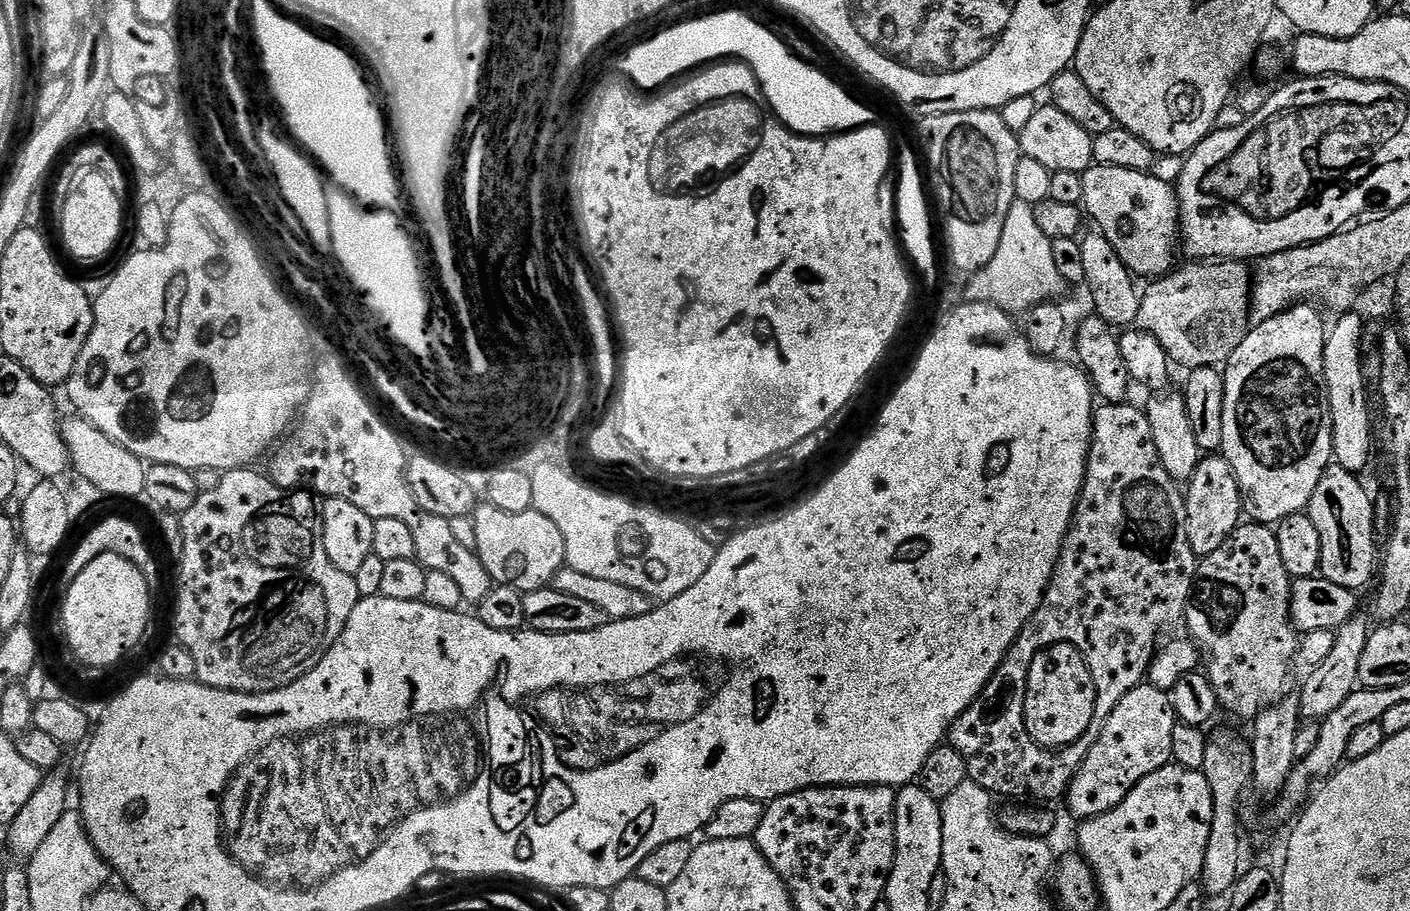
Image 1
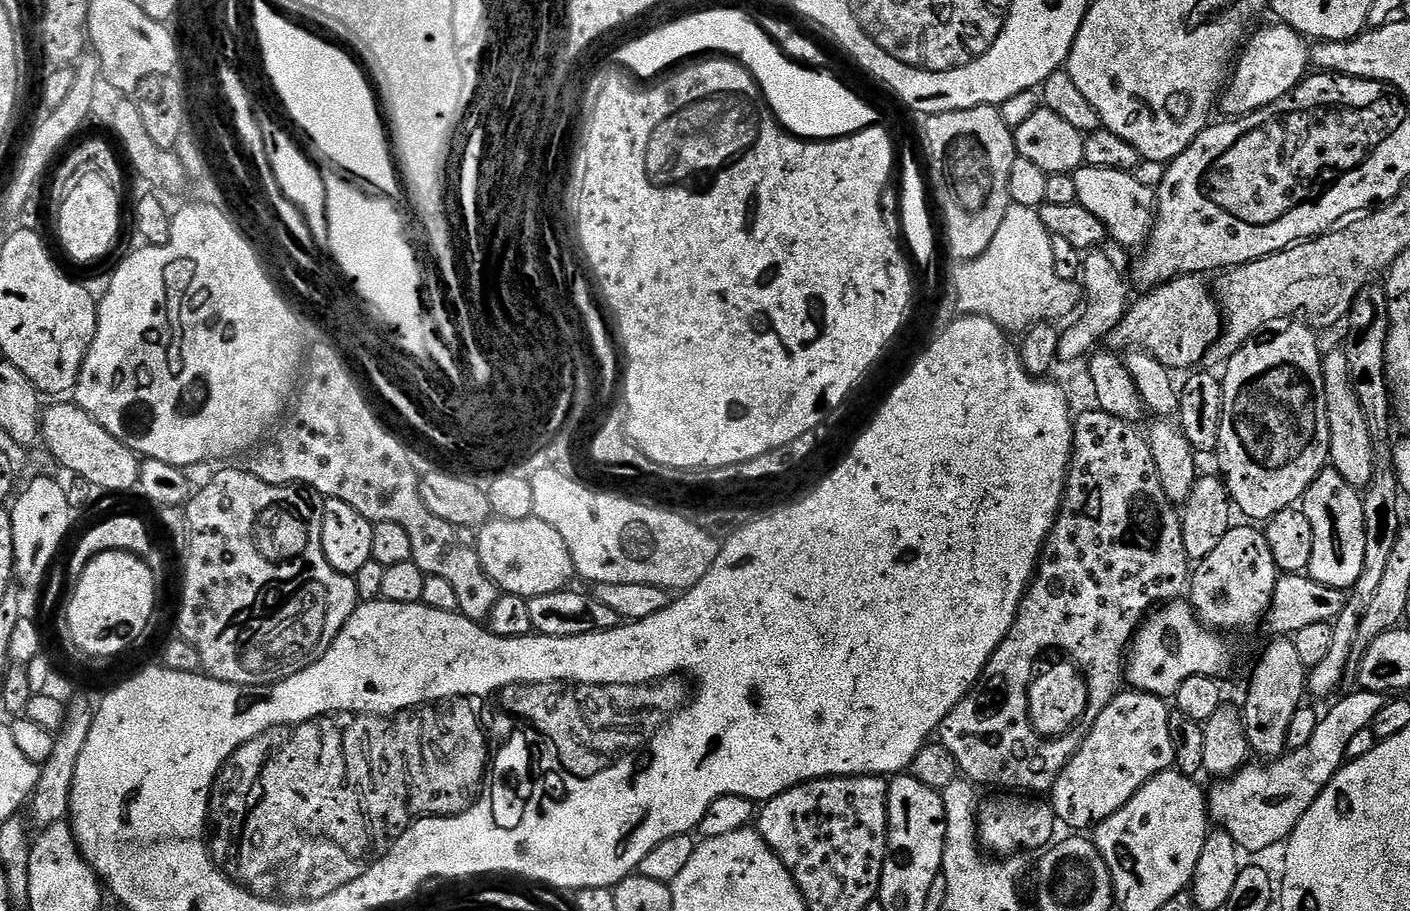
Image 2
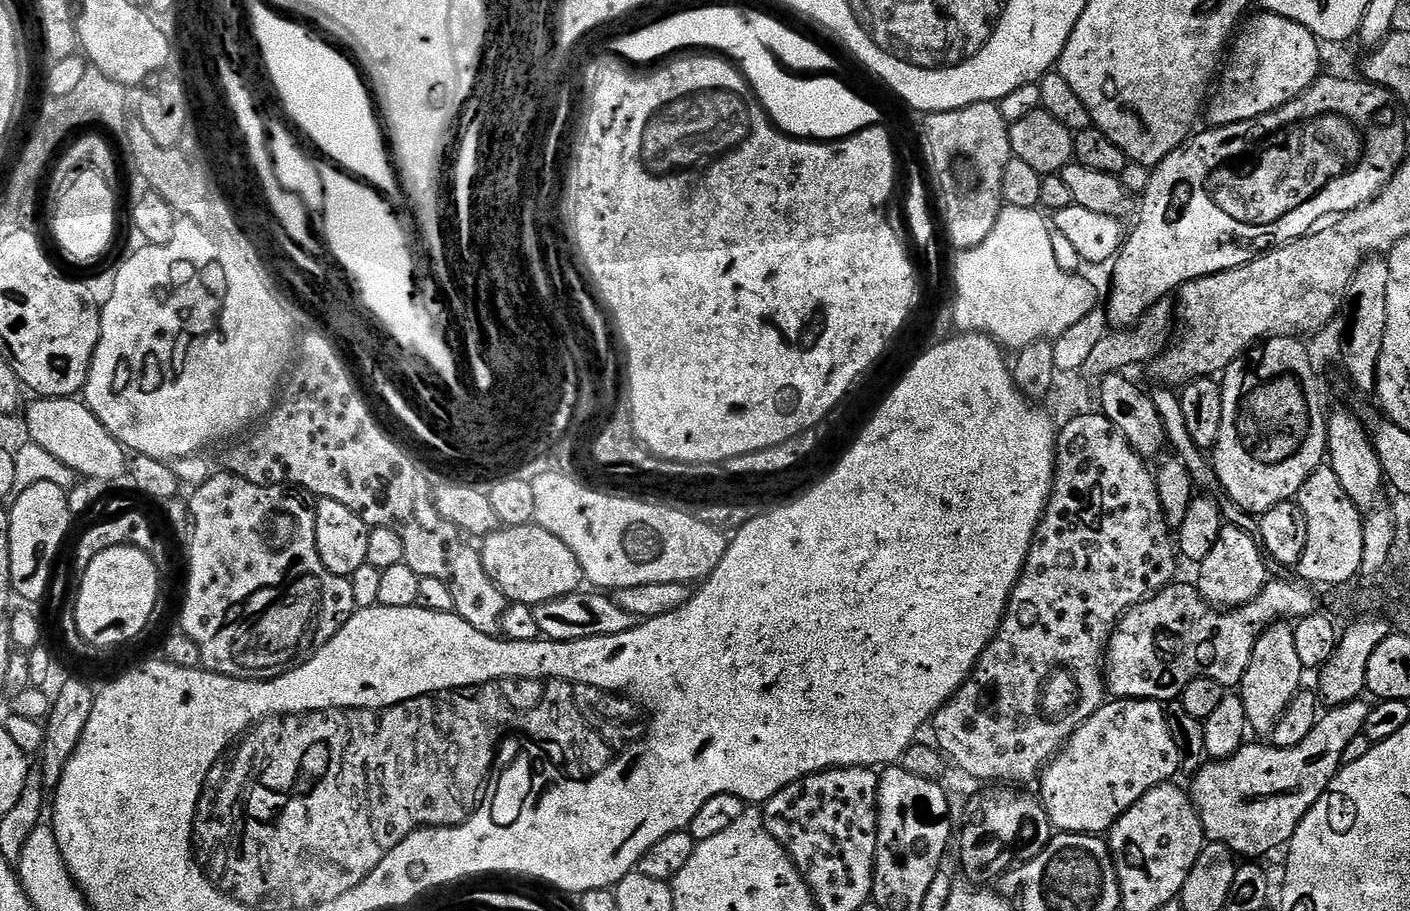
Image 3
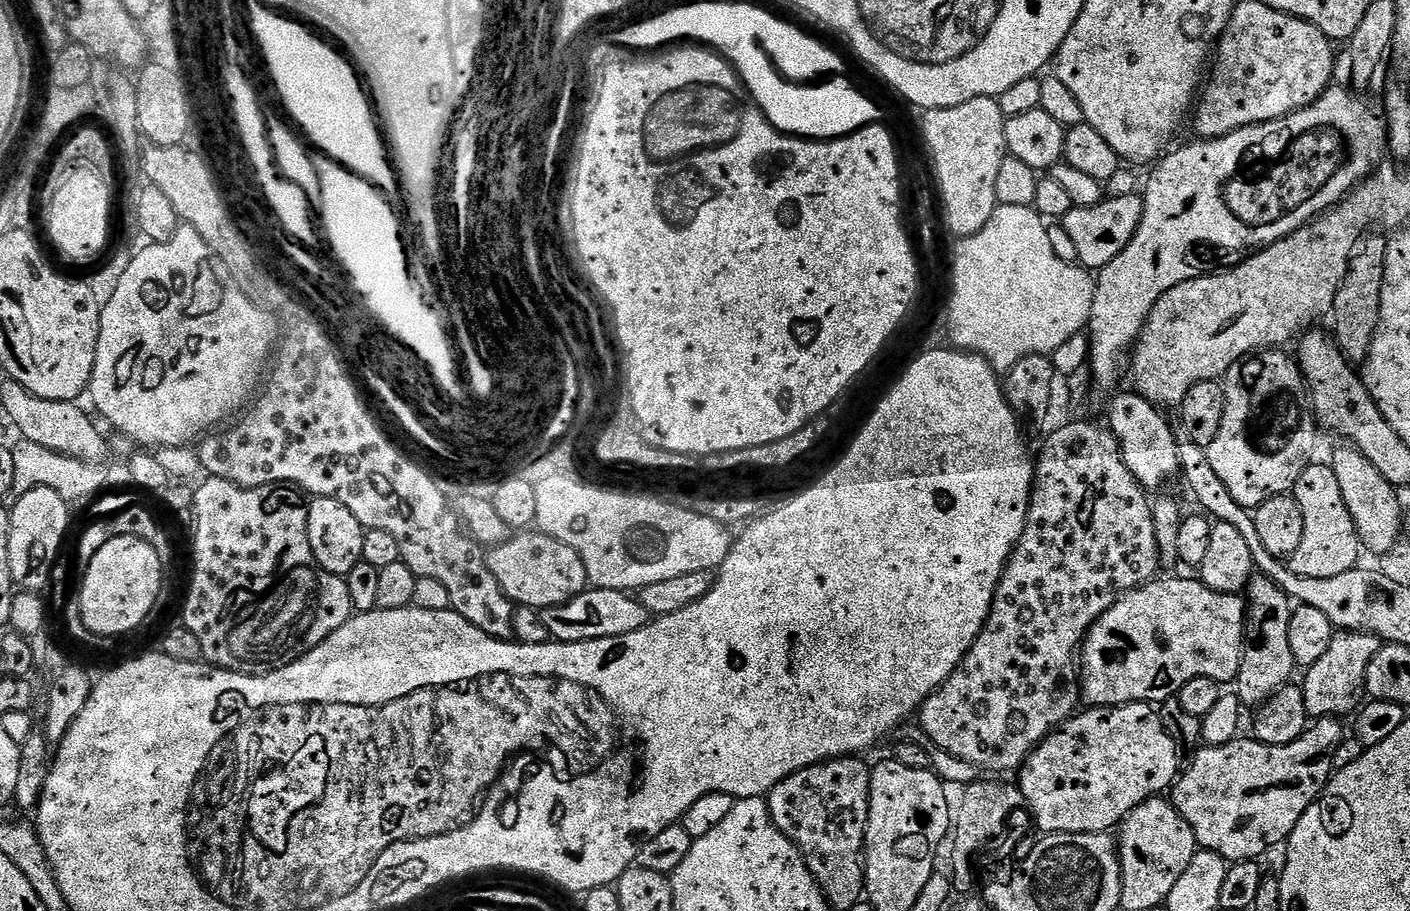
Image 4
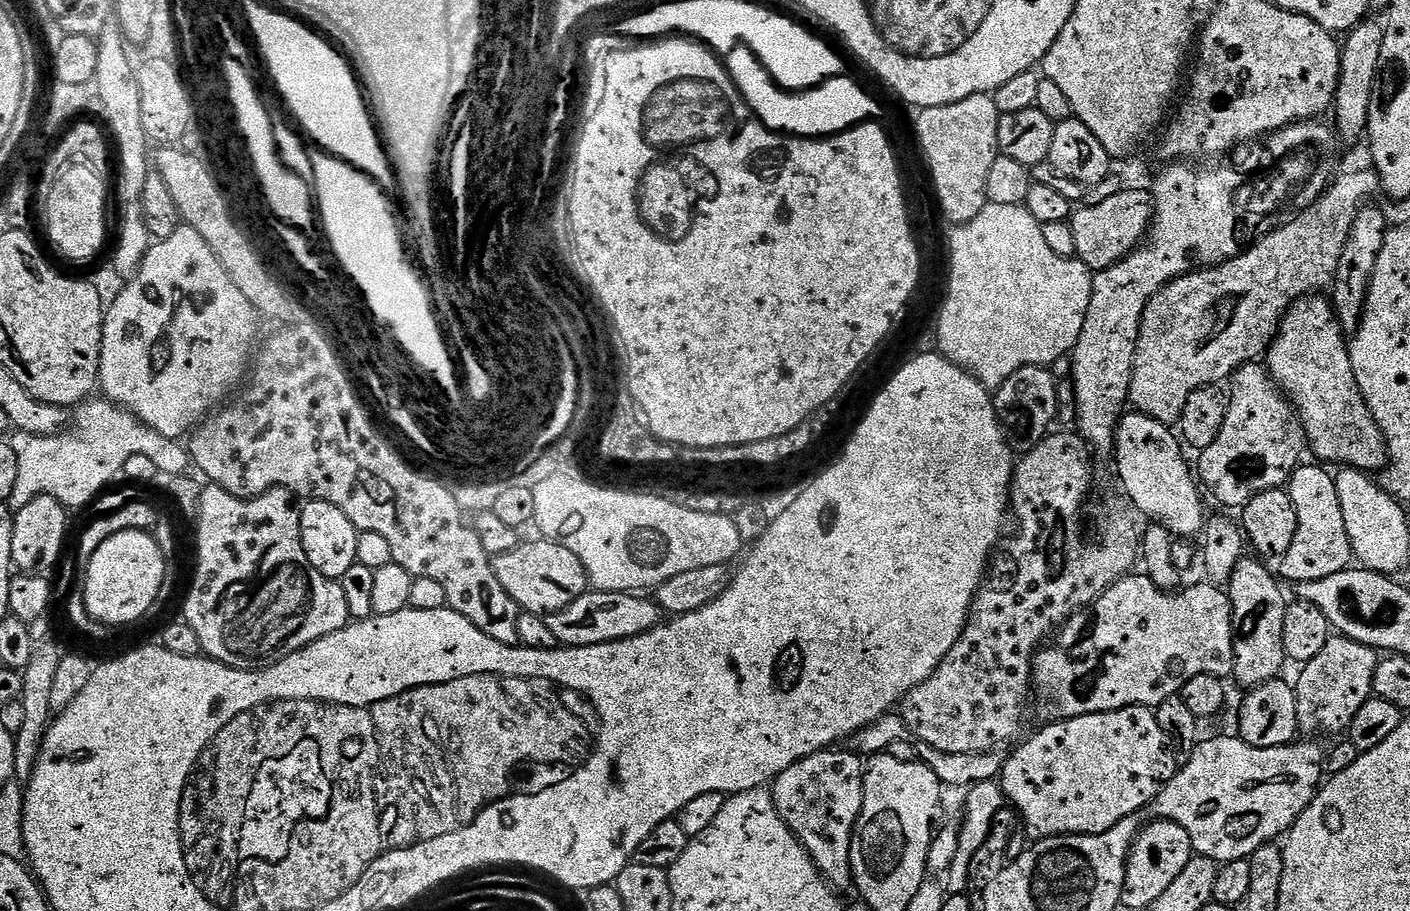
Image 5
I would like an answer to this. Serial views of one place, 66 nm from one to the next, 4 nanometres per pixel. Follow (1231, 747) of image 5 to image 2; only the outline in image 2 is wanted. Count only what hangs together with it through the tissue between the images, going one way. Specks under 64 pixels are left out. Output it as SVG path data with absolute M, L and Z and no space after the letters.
M1355 691L1349 696L1342 697L1328 713L1325 711L1321 715L1318 730L1314 730L1314 734L1310 738L1310 742L1306 742L1306 746L1291 749L1279 760L1249 763L1232 776L1214 783L1216 785L1213 786L1212 792L1210 788L1207 793L1208 815L1221 829L1230 834L1230 838L1234 840L1240 850L1245 853L1246 851L1264 852L1267 848L1274 847L1275 844L1283 845L1306 814L1306 810L1310 810L1310 806L1319 798L1325 786L1344 767L1346 746L1350 743L1350 738L1354 738L1354 734L1358 734L1358 730L1371 728L1374 714L1378 714L1378 710L1382 710L1382 706L1386 703L1386 696L1383 692Z

